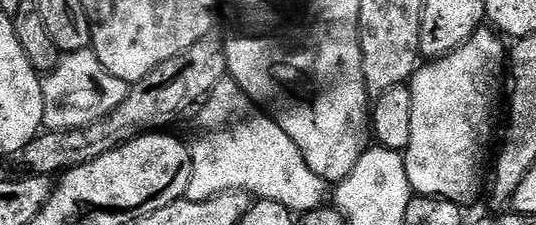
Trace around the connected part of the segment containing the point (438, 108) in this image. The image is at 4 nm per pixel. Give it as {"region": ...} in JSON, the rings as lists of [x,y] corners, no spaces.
{"region":[[[482,26],[478,28],[463,46],[451,50],[446,56],[439,56],[422,63],[414,72],[412,80],[408,81],[411,90],[411,142],[407,149],[407,155],[404,157],[406,164],[407,178],[410,179],[412,191],[419,196],[438,196],[440,200],[453,200],[456,204],[462,206],[468,205],[468,200],[473,200],[477,196],[477,187],[481,184],[481,175],[486,175],[487,164],[485,168],[485,155],[489,152],[489,143],[493,140],[493,115],[497,112],[497,99],[501,96],[501,75],[504,77],[507,72],[507,44],[492,27]]]}

